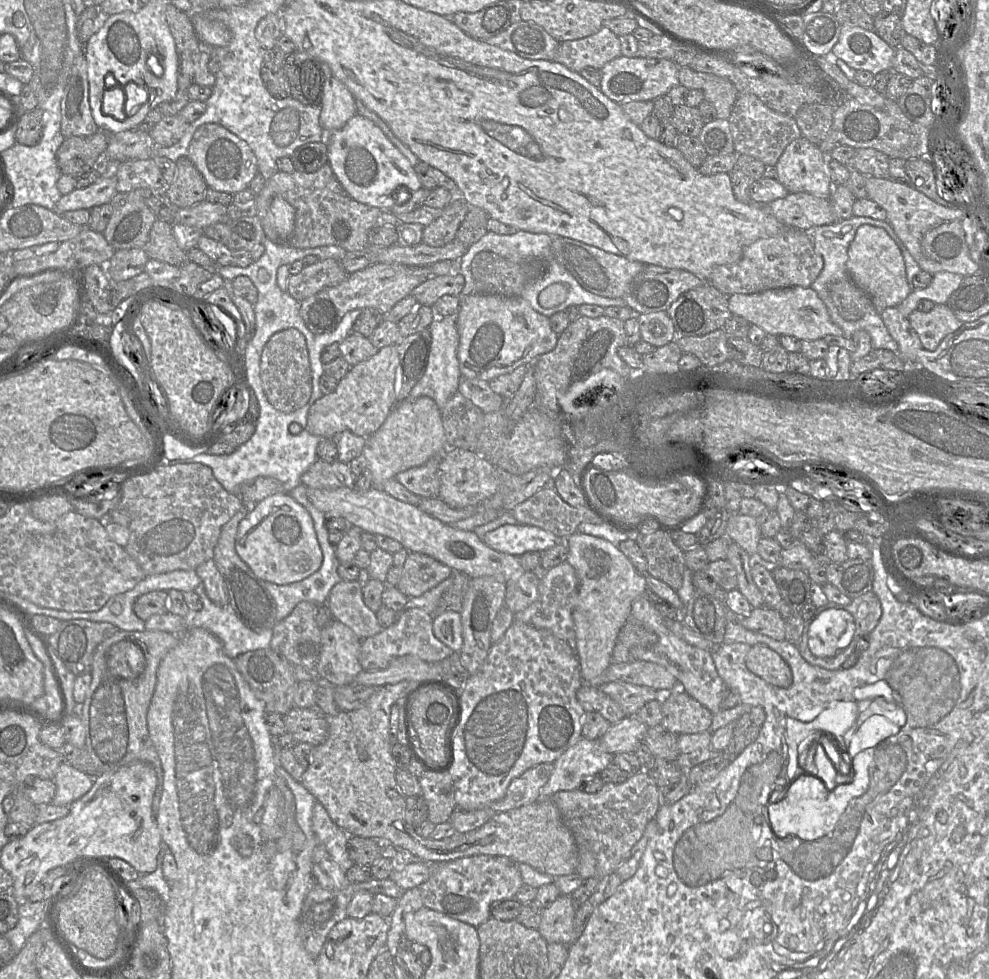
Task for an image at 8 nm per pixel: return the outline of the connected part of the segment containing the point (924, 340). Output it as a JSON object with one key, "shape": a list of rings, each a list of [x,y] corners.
{"shape":[[[935,304],[929,312],[916,309],[908,319],[923,348],[929,351],[934,351],[948,334],[963,325],[947,304]]]}

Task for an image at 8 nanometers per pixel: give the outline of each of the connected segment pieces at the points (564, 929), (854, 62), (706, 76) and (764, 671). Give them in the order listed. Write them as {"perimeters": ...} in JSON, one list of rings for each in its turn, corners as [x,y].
{"perimeters":[[[[562,894],[542,909],[541,921],[537,929],[547,943],[562,943],[569,946],[575,941],[576,910],[577,906],[571,895]]],[[[841,25],[832,53],[855,70],[866,70],[874,75],[893,70],[895,48],[875,31],[855,25]]],[[[689,66],[679,67],[678,79],[679,83],[688,90],[697,89],[703,91],[704,99],[714,106],[717,113],[717,119],[729,118],[738,98],[738,91],[731,81],[714,74],[697,72]]],[[[765,644],[751,645],[745,663],[753,674],[773,686],[789,688],[792,685],[793,674],[788,663]]]]}

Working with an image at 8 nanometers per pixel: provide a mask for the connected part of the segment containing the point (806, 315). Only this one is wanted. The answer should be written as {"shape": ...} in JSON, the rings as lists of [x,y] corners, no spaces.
{"shape":[[[793,286],[784,289],[769,289],[752,294],[729,296],[728,307],[733,315],[746,319],[763,329],[766,334],[789,335],[802,341],[823,339],[827,335],[842,336],[842,329],[830,318],[827,308],[811,287]]]}

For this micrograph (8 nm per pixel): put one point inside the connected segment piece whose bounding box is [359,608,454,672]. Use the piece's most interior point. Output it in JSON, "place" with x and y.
{"place":[412,634]}

